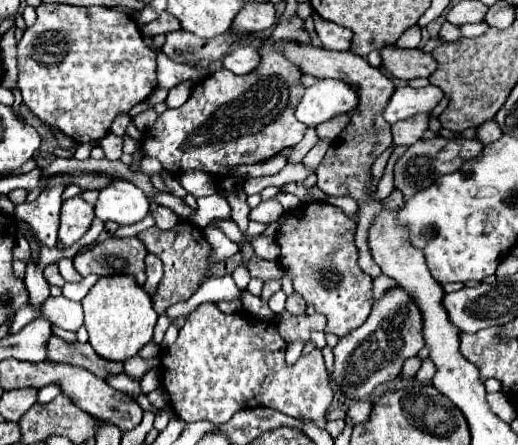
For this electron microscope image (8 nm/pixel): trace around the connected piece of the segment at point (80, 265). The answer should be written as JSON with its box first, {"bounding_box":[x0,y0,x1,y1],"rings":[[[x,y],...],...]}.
{"bounding_box":[73,237,147,285],"rings":[[[127,237],[127,239],[107,239],[99,245],[95,245],[91,251],[77,255],[73,259],[75,269],[85,277],[89,273],[95,275],[111,275],[111,273],[129,273],[137,277],[137,283],[143,285],[145,283],[145,257],[147,257],[147,249],[145,245],[137,239],[137,237]]]}

